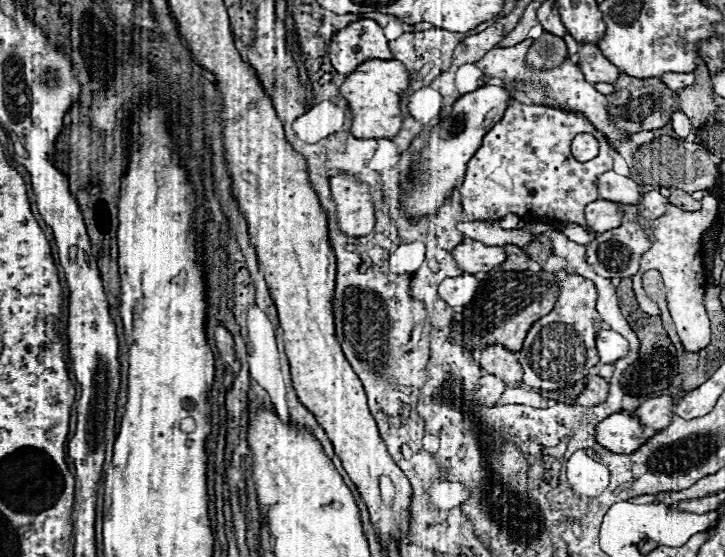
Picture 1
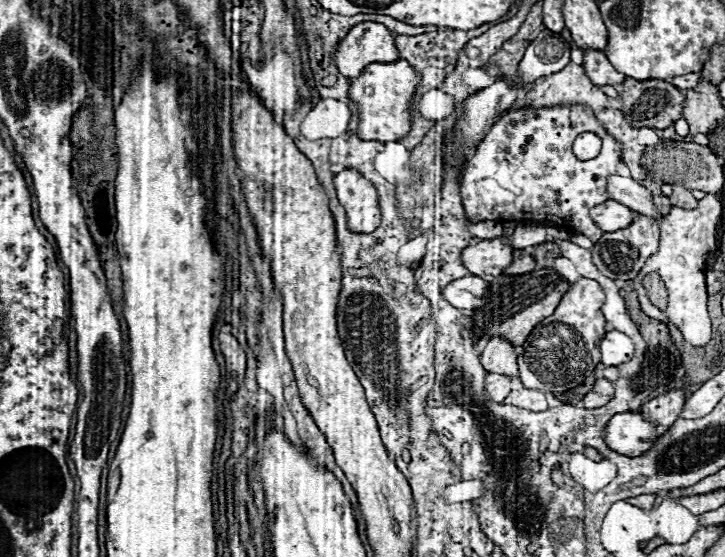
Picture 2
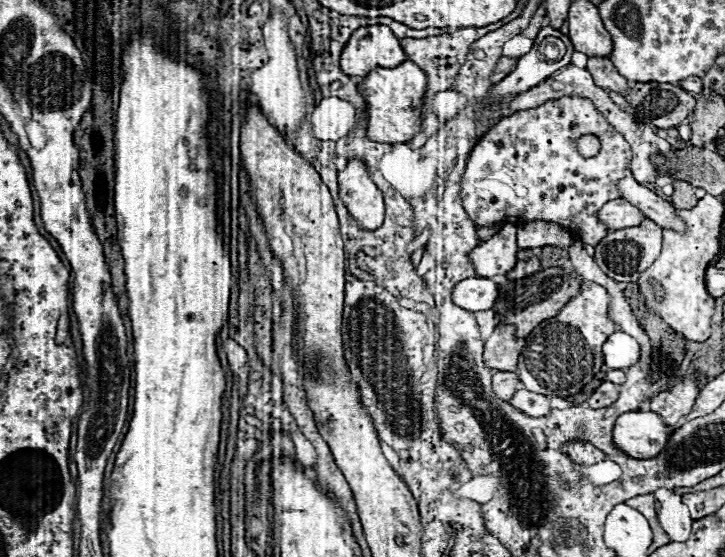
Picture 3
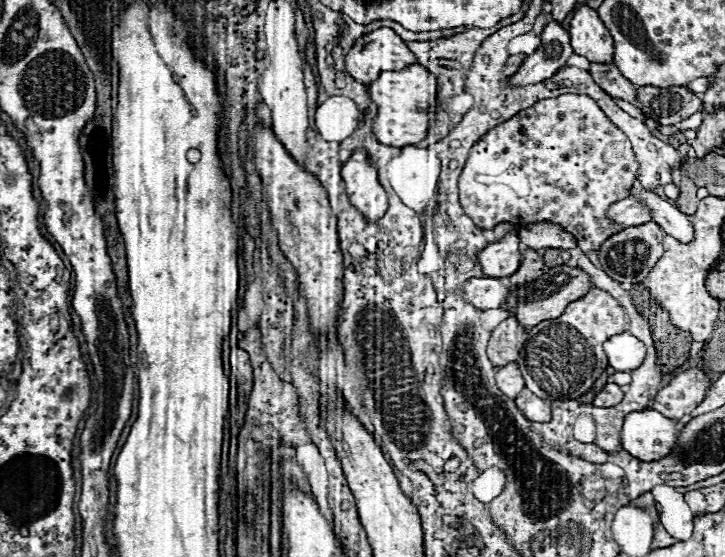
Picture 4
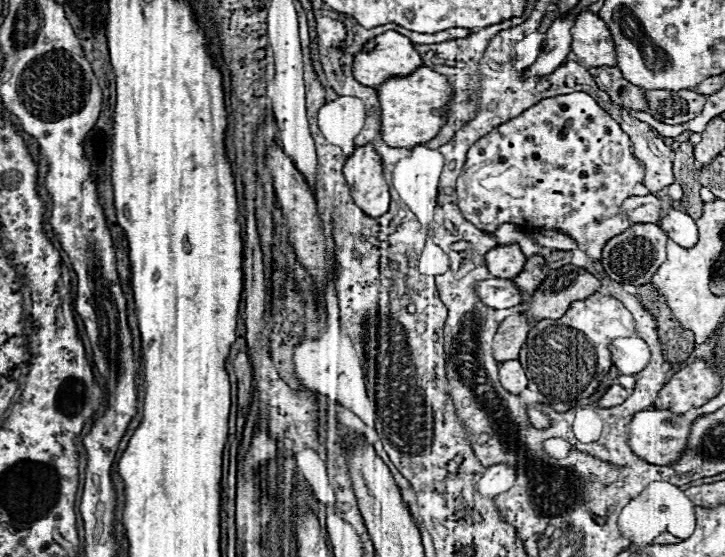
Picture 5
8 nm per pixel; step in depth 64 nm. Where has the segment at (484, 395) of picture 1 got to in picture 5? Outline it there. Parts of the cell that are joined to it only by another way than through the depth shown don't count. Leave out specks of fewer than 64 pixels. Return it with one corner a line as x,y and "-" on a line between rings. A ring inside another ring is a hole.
506,360
506,362
502,362
500,382
512,394
520,394
522,390
526,390
528,378
526,378
526,374
522,370
522,364
518,360

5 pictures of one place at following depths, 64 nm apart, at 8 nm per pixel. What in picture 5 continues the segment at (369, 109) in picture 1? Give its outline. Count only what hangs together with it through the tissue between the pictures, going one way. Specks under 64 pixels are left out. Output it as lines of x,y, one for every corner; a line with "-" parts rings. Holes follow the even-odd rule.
426,66
414,70
406,78
390,78
376,90
382,106
382,138
394,148
416,148
436,138
446,124
444,116
448,112
444,112
444,108
448,106
454,92
446,76

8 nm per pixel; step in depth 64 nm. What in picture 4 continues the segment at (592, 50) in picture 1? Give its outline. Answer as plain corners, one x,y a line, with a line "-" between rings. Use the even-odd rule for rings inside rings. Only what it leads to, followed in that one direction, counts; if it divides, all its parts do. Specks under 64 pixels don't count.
590,64
590,74
594,82
604,88
604,92
608,92
612,98
636,104
636,88
628,80
624,80
624,76
620,76
614,64

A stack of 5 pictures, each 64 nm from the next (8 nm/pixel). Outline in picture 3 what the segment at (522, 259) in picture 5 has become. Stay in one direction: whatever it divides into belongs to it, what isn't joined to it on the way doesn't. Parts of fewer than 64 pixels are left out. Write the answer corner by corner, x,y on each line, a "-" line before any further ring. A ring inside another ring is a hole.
504,224
496,236
482,242
470,252
470,260
480,276
492,278
502,276
516,266
516,252
516,226

